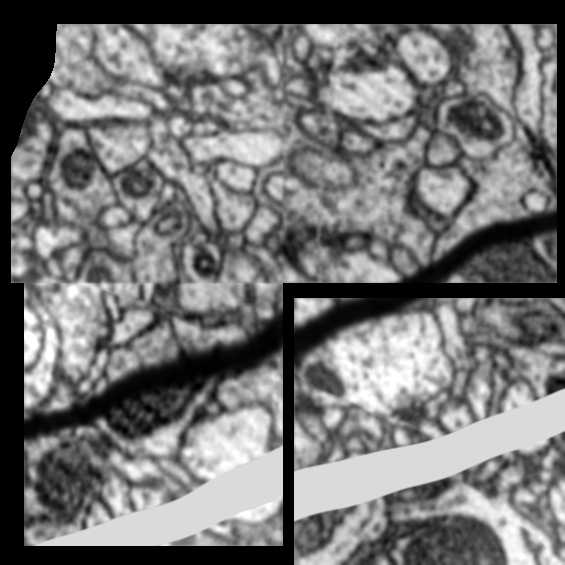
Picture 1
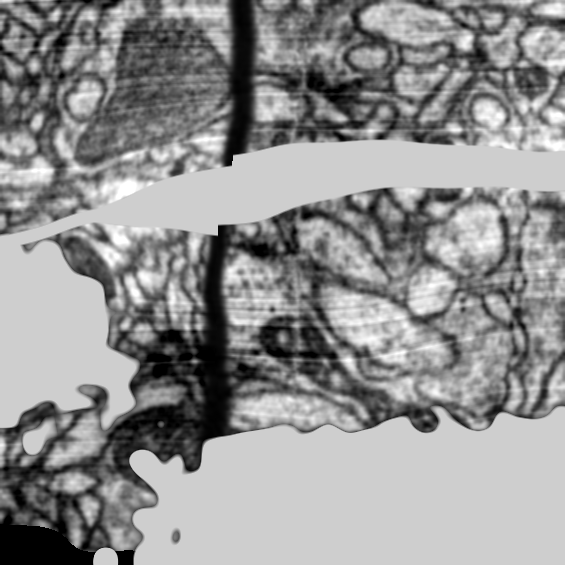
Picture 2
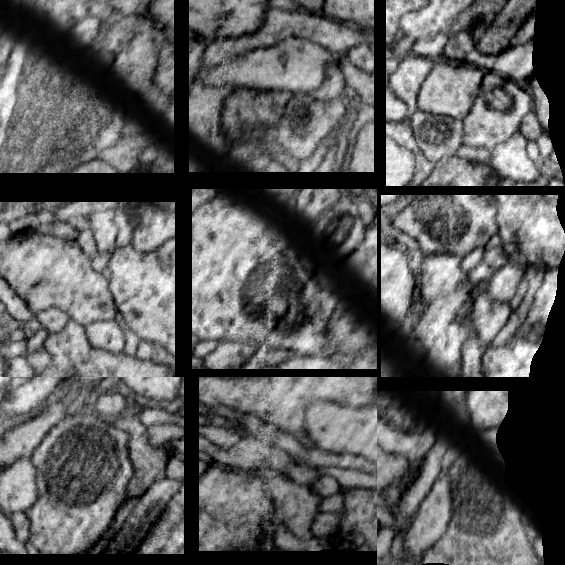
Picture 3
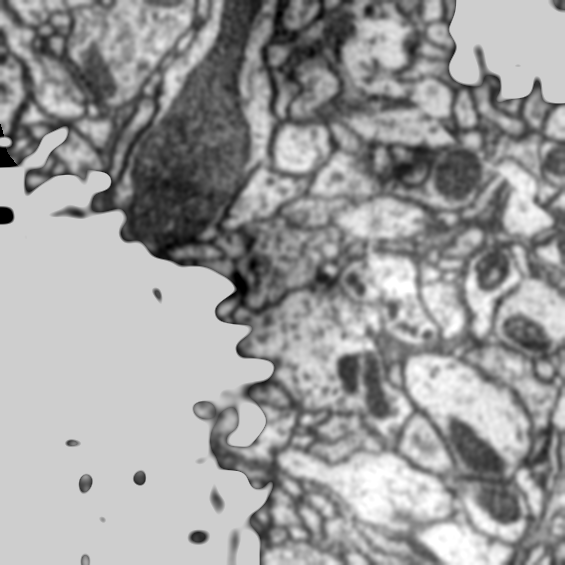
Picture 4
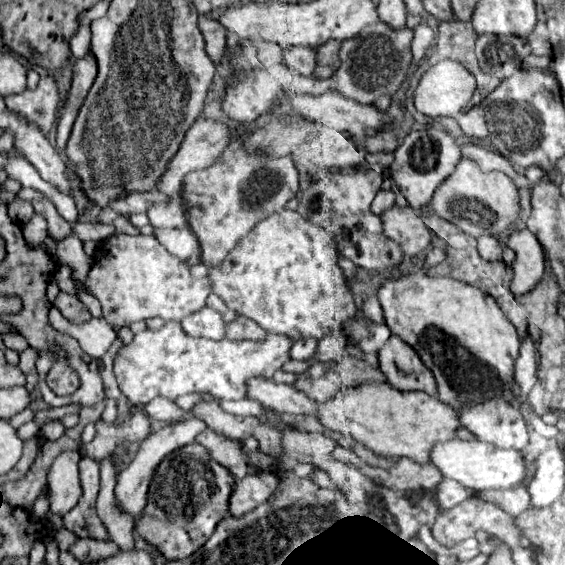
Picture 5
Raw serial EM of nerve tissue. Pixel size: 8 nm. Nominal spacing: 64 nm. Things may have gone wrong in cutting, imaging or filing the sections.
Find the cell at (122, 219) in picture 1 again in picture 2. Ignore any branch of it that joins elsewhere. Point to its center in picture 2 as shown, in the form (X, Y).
(555, 117)

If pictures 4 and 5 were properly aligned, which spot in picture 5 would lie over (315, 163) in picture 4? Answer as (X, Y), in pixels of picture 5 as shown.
(257, 102)

